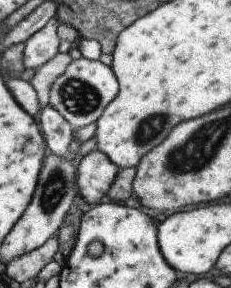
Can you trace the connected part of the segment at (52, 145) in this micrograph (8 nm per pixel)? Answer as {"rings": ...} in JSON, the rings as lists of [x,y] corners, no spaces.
{"rings":[[[50,104],[41,108],[38,114],[38,126],[40,126],[38,130],[42,133],[46,150],[60,158],[69,157],[68,144],[72,136],[72,127]]]}

